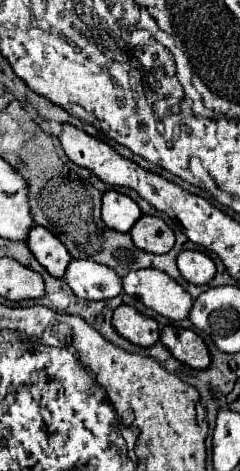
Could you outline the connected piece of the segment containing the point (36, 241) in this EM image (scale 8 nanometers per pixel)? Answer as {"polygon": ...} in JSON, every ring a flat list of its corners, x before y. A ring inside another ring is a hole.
{"polygon":[[33,226,27,236,27,246,37,258,37,262,51,274,51,276,63,276,63,270,67,268,67,262,71,256,67,254,67,248,55,238,47,228]]}

